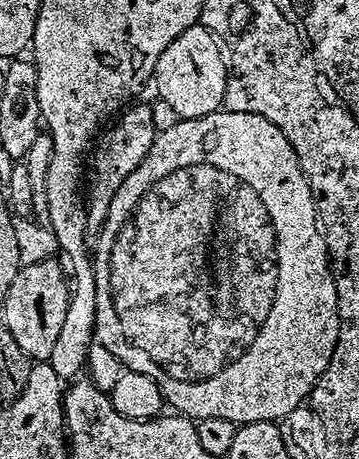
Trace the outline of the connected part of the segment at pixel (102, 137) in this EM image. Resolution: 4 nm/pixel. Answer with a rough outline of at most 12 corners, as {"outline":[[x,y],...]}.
{"outline":[[150,103],[127,106],[97,136],[84,191],[97,240],[120,185],[156,132]]}

